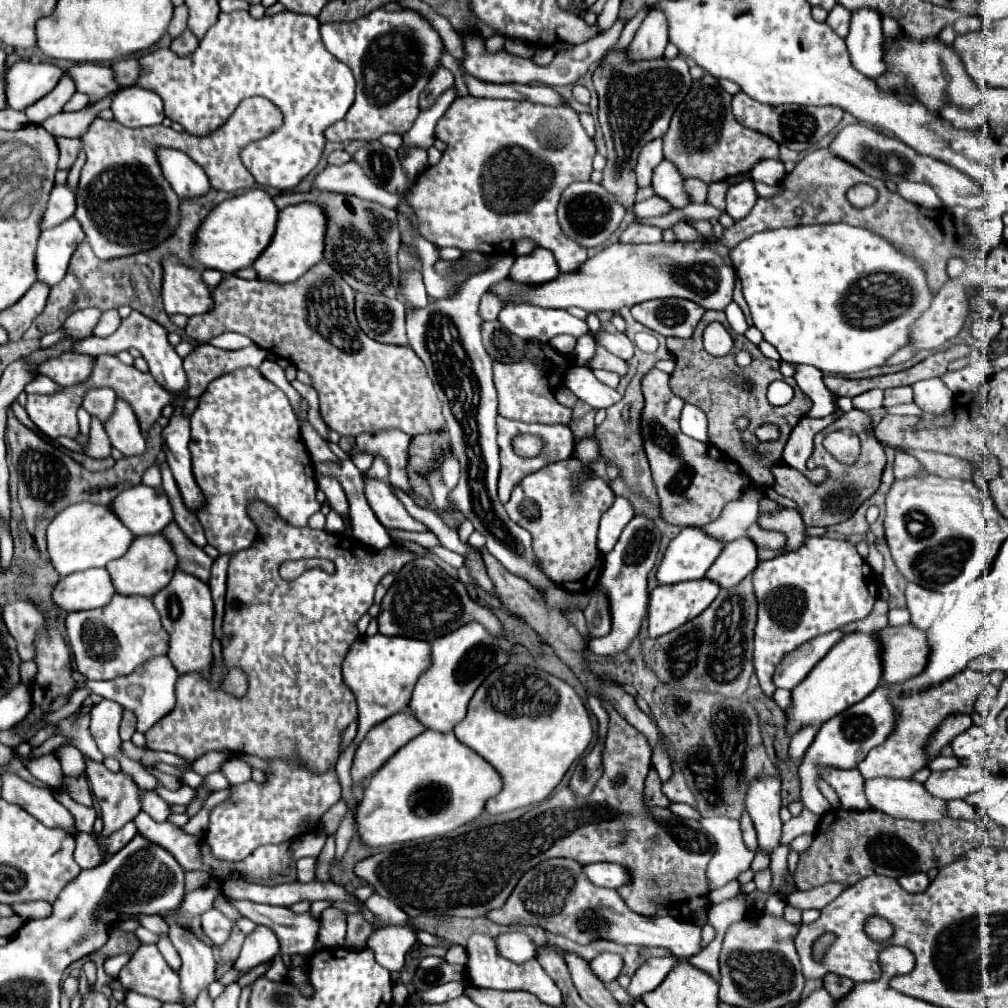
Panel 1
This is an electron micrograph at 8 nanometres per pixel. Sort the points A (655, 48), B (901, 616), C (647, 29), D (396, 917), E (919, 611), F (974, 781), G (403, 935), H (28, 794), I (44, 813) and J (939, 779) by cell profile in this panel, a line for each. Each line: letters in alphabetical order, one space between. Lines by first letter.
A C
B
D
E
F J
G
H I

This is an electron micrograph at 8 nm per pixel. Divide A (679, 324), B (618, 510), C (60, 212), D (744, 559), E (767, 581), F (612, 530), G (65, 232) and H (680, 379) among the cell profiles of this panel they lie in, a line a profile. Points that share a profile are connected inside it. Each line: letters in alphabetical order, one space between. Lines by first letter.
A
B F
C
D
E
G
H

